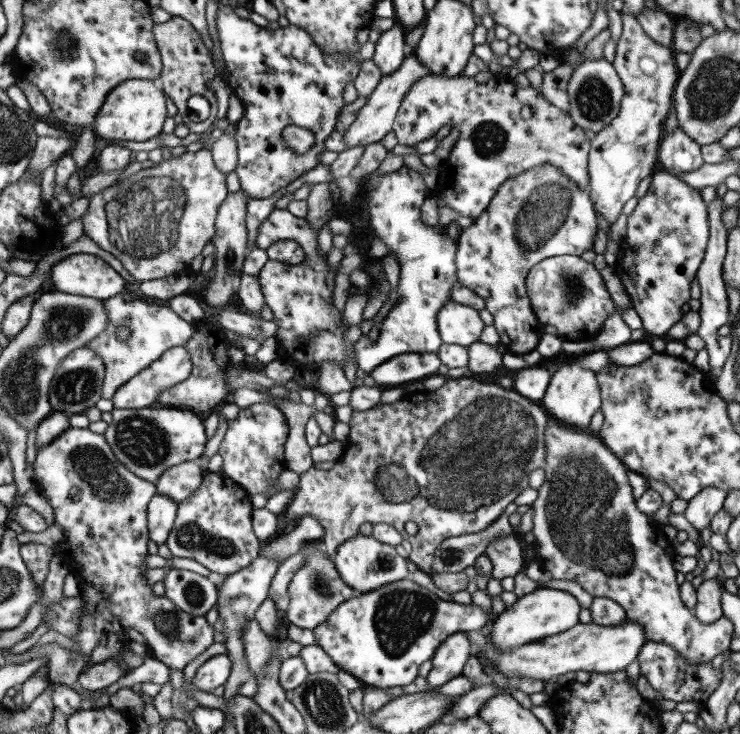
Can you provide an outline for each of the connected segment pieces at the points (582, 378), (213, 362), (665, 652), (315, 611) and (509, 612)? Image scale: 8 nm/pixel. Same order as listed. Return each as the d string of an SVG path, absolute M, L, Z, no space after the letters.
M575 360L557 367L552 372L545 394L543 394L539 404L540 406L543 404L542 409L549 417L558 420L562 425L587 431L590 418L601 405L599 385L597 385L595 372L577 365Z
M203 318L193 324L193 333L187 340L185 347L191 361L191 372L187 378L157 394L156 405L168 406L175 409L187 409L188 411L207 415L215 411L230 396L227 380L223 375L225 368L231 364L227 357L227 348L230 344L225 339L223 328Z
M647 641L637 654L637 664L640 674L656 691L660 698L673 700L673 702L697 702L701 708L705 707L709 694L717 688L722 680L721 669L714 670L710 661L705 663L689 663L673 647L667 643Z
M308 543L300 544L300 546L301 550L306 552L306 560L287 584L285 599L281 607L282 621L284 624L291 623L299 628L308 628L312 631L318 624L327 620L337 605L355 596L355 592L341 580L332 560L325 557L321 548L313 549L308 546Z
M538 587L515 599L515 603L503 609L492 621L491 631L486 638L499 652L513 650L515 646L537 642L542 638L554 636L569 630L578 623L581 608L575 598L561 590Z

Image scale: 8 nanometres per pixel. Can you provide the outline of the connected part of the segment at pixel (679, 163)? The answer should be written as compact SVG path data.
M681 127L669 133L663 132L656 158L661 162L663 169L679 171L681 173L693 171L703 163L700 146L692 141Z

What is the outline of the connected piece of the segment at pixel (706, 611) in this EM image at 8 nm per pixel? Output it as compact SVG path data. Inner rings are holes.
M718 576L699 584L696 588L696 605L691 610L695 618L707 624L722 615L719 602L722 589L722 583Z

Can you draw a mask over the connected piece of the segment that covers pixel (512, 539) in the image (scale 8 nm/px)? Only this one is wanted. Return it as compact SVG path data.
M513 533L503 539L495 540L487 546L484 554L491 563L491 578L501 580L505 577L514 577L525 568L523 546L520 538Z

